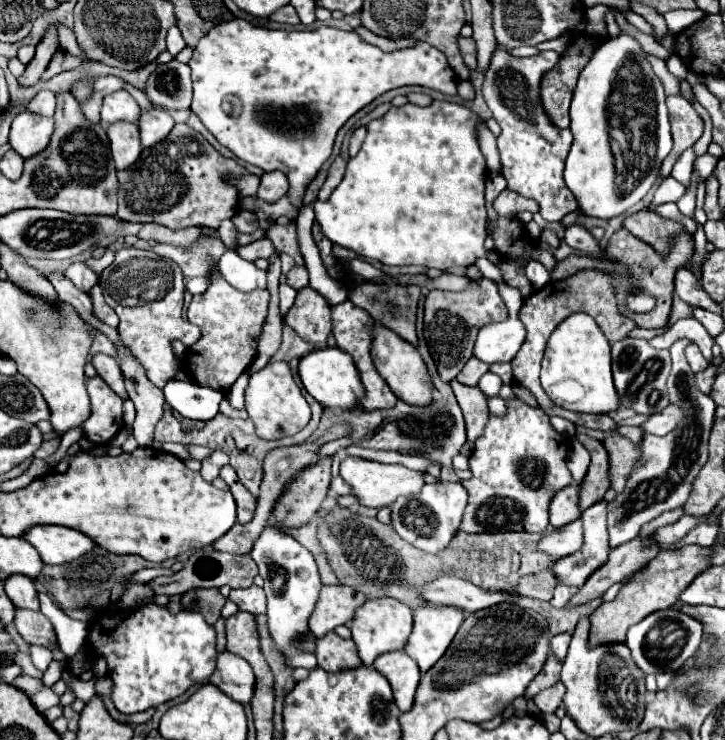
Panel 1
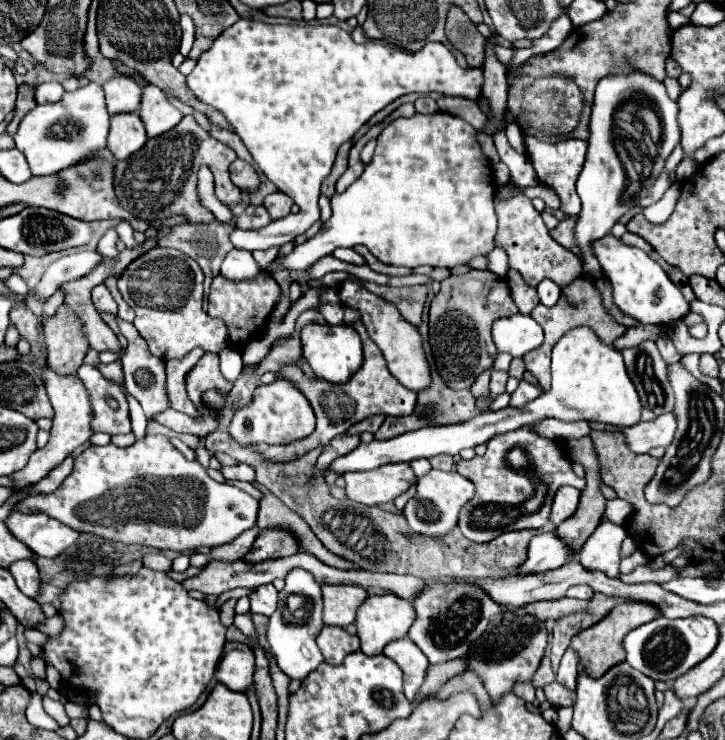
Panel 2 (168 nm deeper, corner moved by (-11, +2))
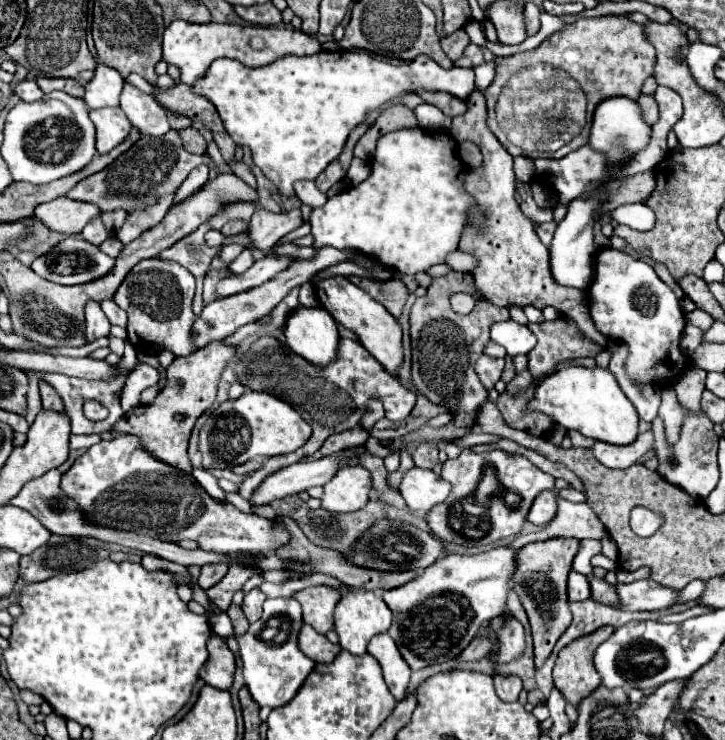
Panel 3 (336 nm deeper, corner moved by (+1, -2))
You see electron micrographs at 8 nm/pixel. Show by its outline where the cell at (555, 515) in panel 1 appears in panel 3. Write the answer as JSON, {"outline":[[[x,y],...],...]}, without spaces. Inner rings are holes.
{"outline":[[[544,491],[534,499],[526,519],[534,525],[548,525],[554,515],[556,515],[556,497],[552,491]]]}

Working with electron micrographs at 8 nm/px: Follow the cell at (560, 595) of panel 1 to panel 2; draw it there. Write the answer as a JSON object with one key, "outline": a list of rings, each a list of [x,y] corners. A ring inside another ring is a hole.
{"outline":[[[576,585],[572,589],[568,589],[566,597],[574,597],[574,599],[590,599],[594,595],[594,591],[588,585]]]}

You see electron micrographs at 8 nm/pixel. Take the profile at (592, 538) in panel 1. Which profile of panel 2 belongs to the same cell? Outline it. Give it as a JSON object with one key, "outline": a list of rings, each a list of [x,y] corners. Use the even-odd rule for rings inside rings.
{"outline":[[[602,519],[596,531],[582,545],[578,553],[578,561],[588,569],[602,571],[608,577],[618,577],[620,545],[626,537],[628,533],[620,525]]]}

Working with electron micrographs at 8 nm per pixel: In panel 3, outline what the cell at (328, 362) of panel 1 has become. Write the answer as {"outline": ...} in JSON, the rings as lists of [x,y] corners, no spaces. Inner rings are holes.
{"outline":[[[298,307],[284,325],[288,347],[314,365],[328,365],[336,359],[338,327],[324,307]]]}

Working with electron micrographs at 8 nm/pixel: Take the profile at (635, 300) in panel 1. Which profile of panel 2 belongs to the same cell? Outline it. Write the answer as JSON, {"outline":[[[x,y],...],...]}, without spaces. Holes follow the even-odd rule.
{"outline":[[[606,235],[600,241],[596,241],[596,245],[592,245],[592,249],[604,269],[604,275],[612,283],[616,305],[626,315],[638,319],[640,323],[672,325],[674,321],[682,319],[690,311],[680,289],[668,279],[664,269],[652,257],[648,257],[642,249],[624,245],[620,239],[616,239],[612,235]]]}

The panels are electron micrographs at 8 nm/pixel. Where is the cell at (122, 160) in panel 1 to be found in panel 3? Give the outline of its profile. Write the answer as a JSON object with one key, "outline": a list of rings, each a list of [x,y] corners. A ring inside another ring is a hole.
{"outline":[[[104,107],[90,111],[90,119],[96,127],[96,149],[98,153],[108,153],[120,145],[130,133],[130,121],[120,107]]]}

